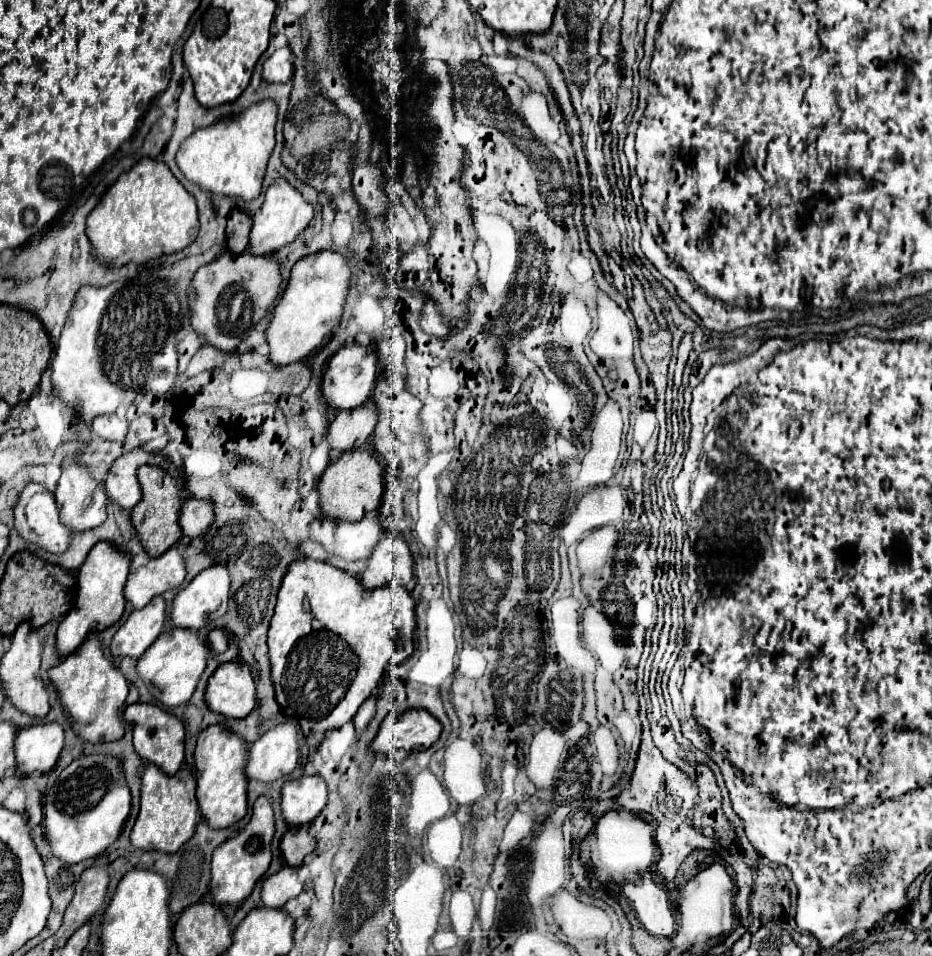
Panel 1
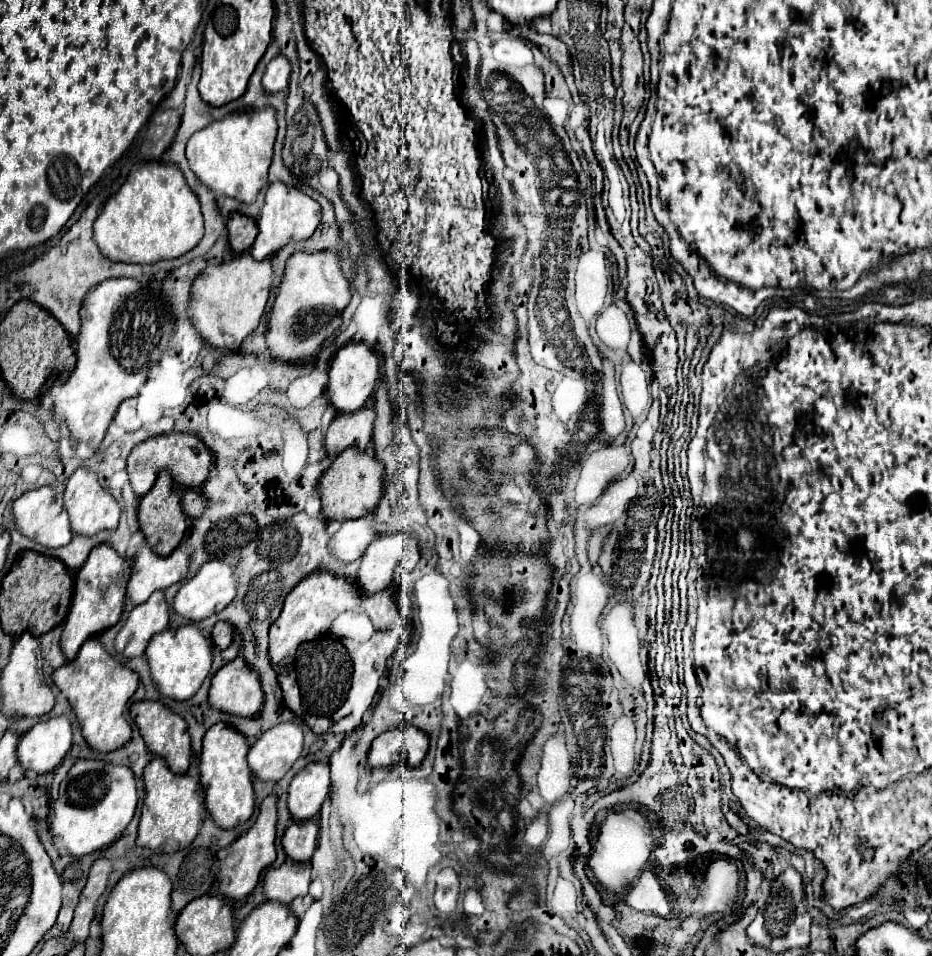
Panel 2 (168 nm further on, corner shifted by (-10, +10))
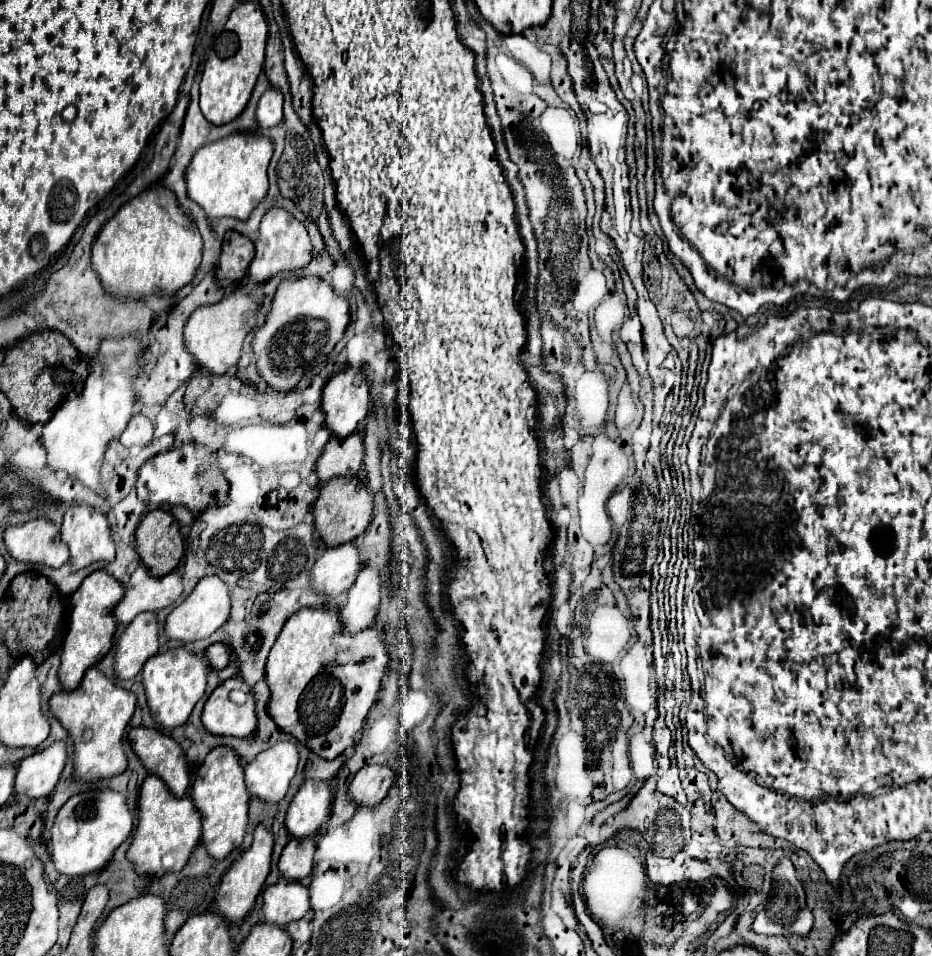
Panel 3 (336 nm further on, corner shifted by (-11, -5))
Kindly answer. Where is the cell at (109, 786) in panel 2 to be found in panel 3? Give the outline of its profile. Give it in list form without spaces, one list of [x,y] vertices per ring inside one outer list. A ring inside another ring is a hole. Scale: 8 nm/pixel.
[[[110,789],[86,791],[70,797],[66,805],[58,811],[52,827],[52,861],[58,873],[76,877],[100,871],[112,853],[128,839],[132,831],[132,815],[128,811],[126,799]]]

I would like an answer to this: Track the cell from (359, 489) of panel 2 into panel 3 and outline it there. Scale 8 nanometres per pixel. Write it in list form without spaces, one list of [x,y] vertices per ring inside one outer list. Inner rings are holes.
[[[334,477],[322,489],[314,503],[314,527],[328,547],[348,543],[362,535],[372,521],[372,493],[358,477]]]

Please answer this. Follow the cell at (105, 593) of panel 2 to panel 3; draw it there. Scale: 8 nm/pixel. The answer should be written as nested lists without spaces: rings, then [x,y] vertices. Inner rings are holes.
[[[94,571],[84,581],[82,587],[68,601],[68,633],[62,647],[62,665],[58,679],[64,691],[74,691],[80,685],[84,673],[98,665],[100,659],[110,651],[112,637],[116,631],[116,621],[112,619],[114,605],[122,599],[124,587],[116,583],[106,571]]]

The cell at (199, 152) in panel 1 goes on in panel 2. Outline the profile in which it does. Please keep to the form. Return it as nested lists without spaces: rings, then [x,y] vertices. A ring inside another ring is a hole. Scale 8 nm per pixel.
[[[271,106],[251,110],[249,120],[241,120],[241,114],[229,114],[201,128],[189,138],[187,160],[195,176],[215,194],[223,194],[251,204],[255,202],[259,190],[267,184],[267,170],[273,156],[275,136],[277,112]]]

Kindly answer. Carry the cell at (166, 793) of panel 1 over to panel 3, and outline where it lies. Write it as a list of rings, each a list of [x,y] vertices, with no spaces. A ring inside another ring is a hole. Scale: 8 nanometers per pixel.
[[[148,775],[140,787],[138,797],[138,827],[126,857],[132,861],[138,875],[168,875],[180,871],[194,847],[200,843],[200,811],[194,807],[190,797],[176,799],[164,781],[156,775]]]

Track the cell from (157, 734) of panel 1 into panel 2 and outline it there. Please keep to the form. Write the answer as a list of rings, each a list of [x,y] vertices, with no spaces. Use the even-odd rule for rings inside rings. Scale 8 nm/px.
[[[143,700],[143,702],[133,702],[131,704],[131,716],[137,722],[141,736],[147,744],[147,748],[161,756],[169,768],[177,774],[185,774],[191,762],[191,740],[189,740],[189,732],[187,732],[187,722],[185,718],[181,718],[179,714],[175,714],[173,710],[169,710],[167,706],[163,706],[157,700]]]

